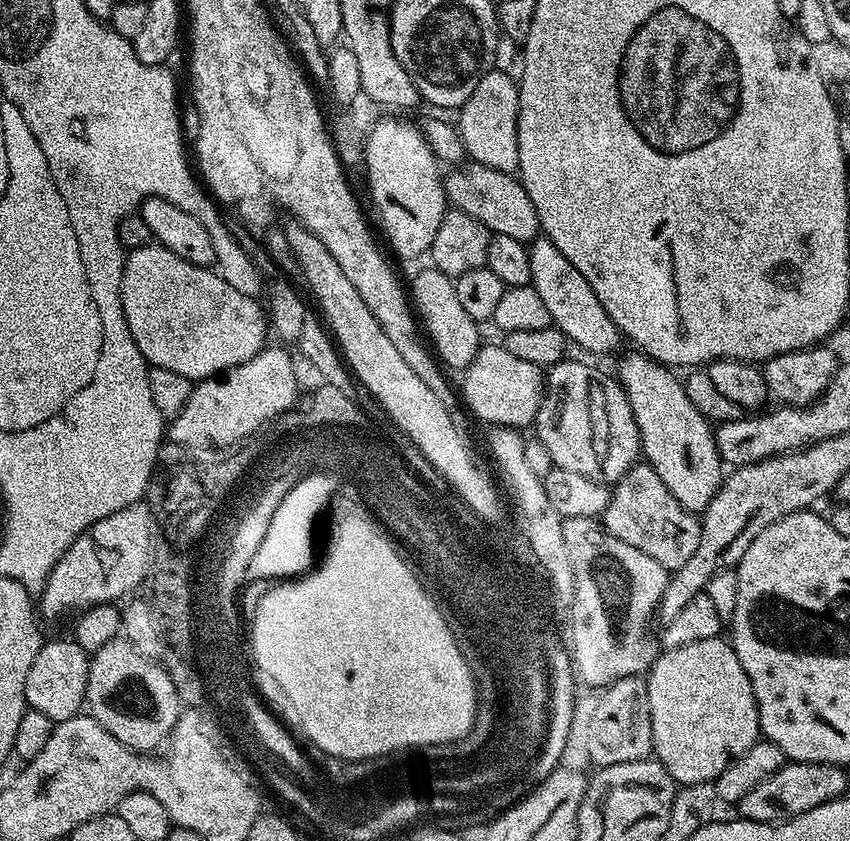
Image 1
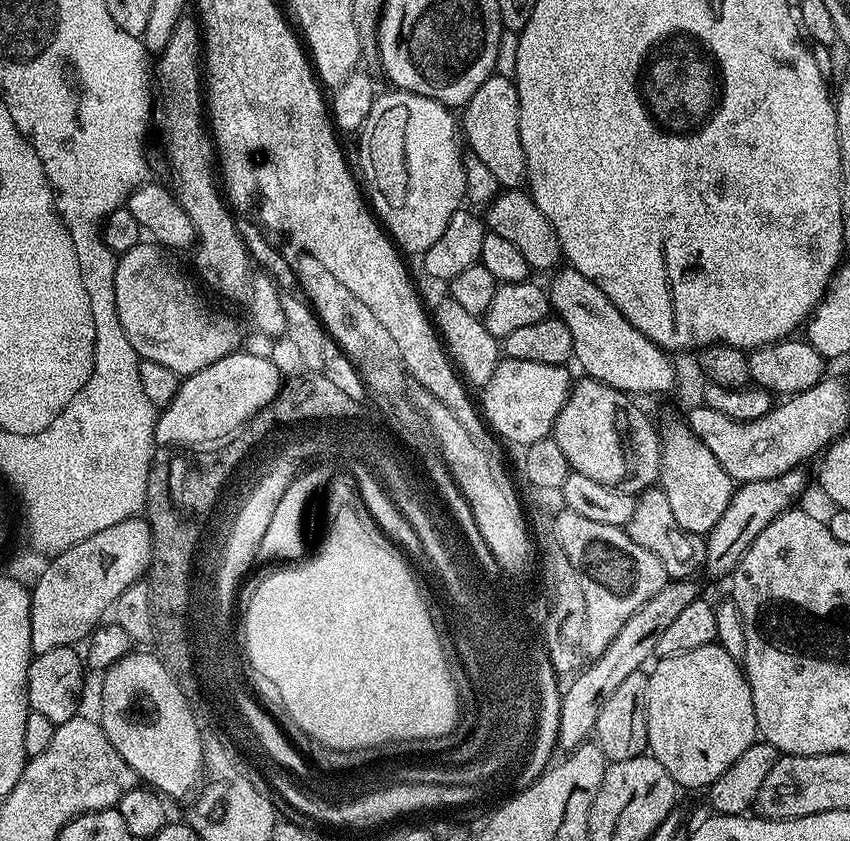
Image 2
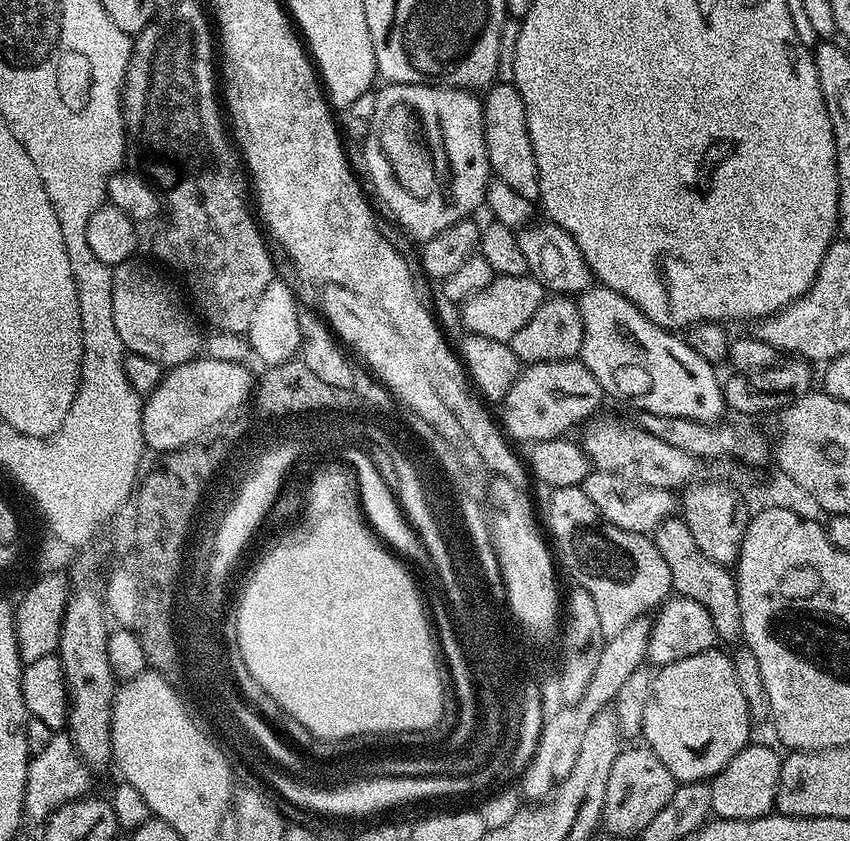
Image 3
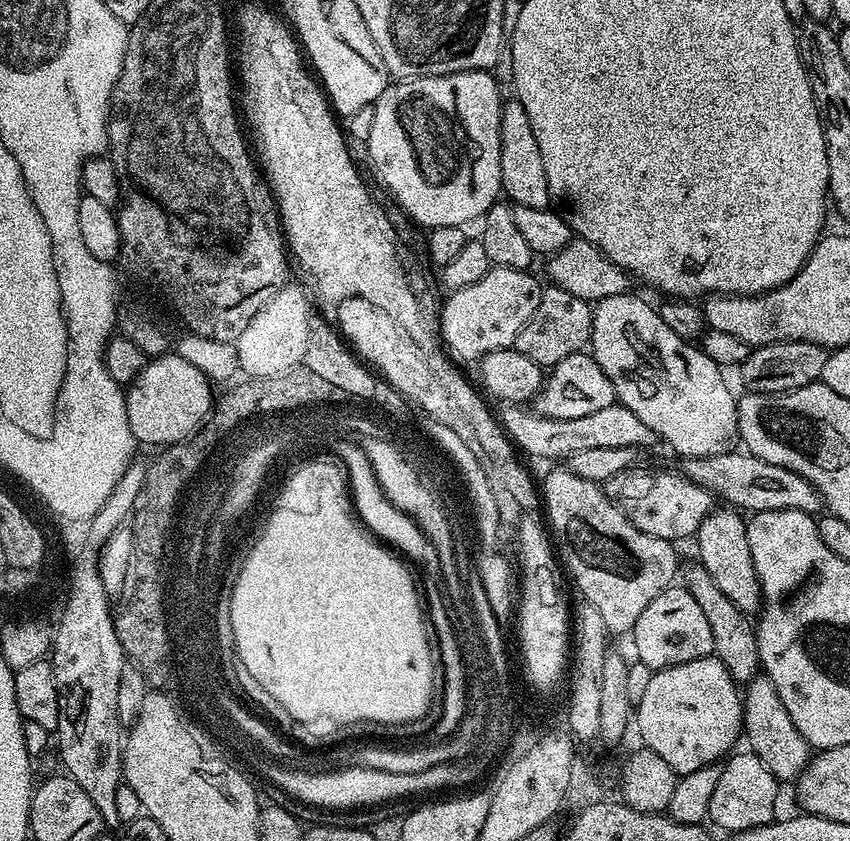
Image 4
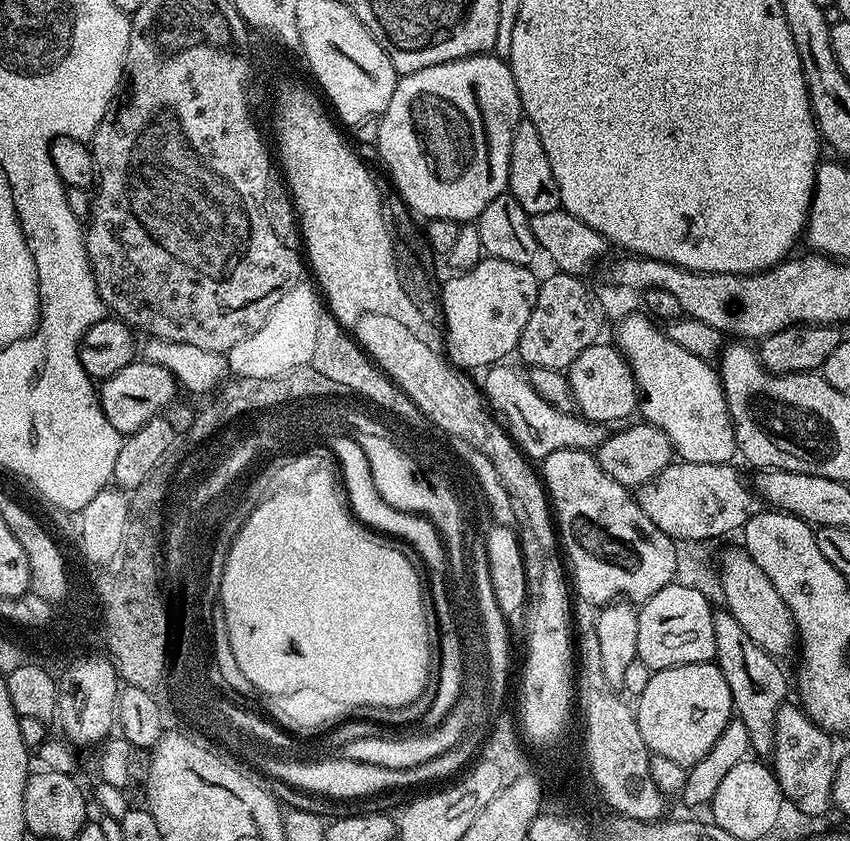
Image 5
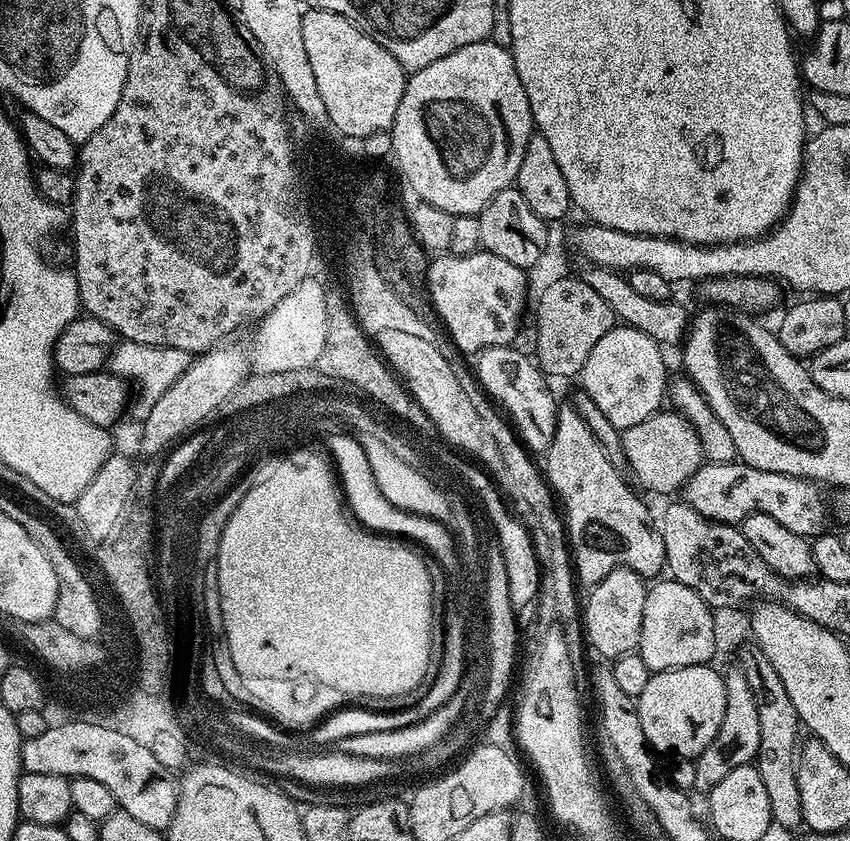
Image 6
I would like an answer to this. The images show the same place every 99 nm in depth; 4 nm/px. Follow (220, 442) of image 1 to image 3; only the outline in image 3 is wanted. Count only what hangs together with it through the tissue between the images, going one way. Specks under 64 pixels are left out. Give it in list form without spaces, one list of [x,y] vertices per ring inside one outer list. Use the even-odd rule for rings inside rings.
[[[197,358],[188,360],[184,364],[179,364],[176,368],[165,371],[164,376],[158,382],[158,386],[144,400],[142,410],[142,434],[144,435],[145,445],[152,448],[158,454],[165,454],[182,447],[200,438],[201,435],[209,430],[215,429],[219,420],[224,420],[235,408],[240,408],[249,403],[250,397],[254,392],[254,376],[248,369],[247,363],[238,362],[218,362],[211,358]]]

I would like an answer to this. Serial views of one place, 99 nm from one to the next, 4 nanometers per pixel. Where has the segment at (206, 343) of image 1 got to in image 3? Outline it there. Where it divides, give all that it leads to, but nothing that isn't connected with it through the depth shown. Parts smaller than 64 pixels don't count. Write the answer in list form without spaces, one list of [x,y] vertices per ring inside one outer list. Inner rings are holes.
[[[117,264],[112,268],[112,309],[114,310],[114,330],[118,330],[118,338],[122,338],[125,349],[134,354],[146,354],[146,358],[154,358],[154,362],[164,365],[165,369],[176,368],[188,360],[197,359],[196,352],[202,348],[202,336],[192,325],[192,316],[184,309],[176,288],[164,276],[159,276],[148,264]]]

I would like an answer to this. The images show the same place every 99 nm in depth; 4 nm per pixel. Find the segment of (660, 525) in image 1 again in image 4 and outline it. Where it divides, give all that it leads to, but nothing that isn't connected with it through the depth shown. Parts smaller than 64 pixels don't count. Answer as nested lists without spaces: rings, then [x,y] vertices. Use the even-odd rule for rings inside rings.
[[[693,566],[682,576],[683,587],[687,588],[694,602],[698,602],[702,614],[706,614],[706,623],[710,625],[710,634],[714,637],[713,653],[726,666],[726,670],[732,679],[737,682],[747,682],[753,680],[761,671],[760,655],[758,654],[758,642],[756,641],[756,629],[753,621],[722,590],[718,590],[718,585],[714,583],[714,578],[706,574],[706,570],[699,566]]]

